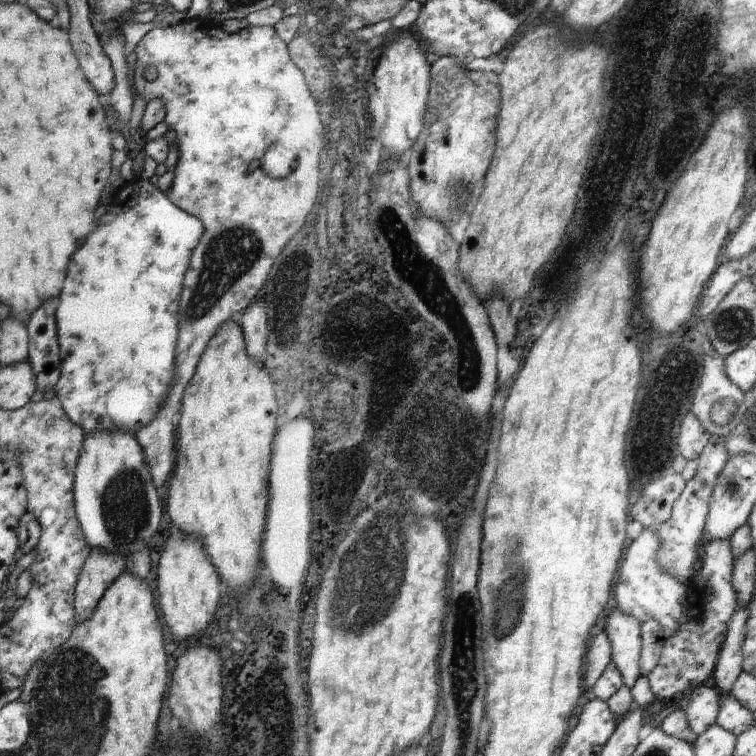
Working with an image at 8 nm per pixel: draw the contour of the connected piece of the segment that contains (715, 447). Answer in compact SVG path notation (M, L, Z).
M710 435L706 448L697 458L696 474L688 482L685 482L682 494L673 504L670 518L664 524L659 524L655 530L658 540L660 540L660 550L658 550L660 570L666 570L670 576L678 578L686 586L698 574L698 571L694 569L696 546L703 539L702 532L704 532L704 524L706 524L706 516L708 516L708 502L712 498L714 484L716 484L718 475L725 467L729 456L725 437Z

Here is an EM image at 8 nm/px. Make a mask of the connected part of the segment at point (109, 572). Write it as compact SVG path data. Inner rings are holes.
M90 547L75 586L74 618L77 624L90 618L108 586L126 569L125 557L124 552Z

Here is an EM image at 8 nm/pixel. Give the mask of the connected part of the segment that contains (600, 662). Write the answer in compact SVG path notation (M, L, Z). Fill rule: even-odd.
M606 630L600 632L592 640L592 644L590 644L587 652L586 664L584 664L583 683L584 689L589 692L611 663L612 646L610 646L610 640L606 636Z

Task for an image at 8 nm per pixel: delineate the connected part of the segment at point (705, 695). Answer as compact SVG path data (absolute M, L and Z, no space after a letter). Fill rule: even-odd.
M706 685L696 686L678 698L684 705L684 714L690 728L701 735L707 728L717 723L720 708L720 692Z

